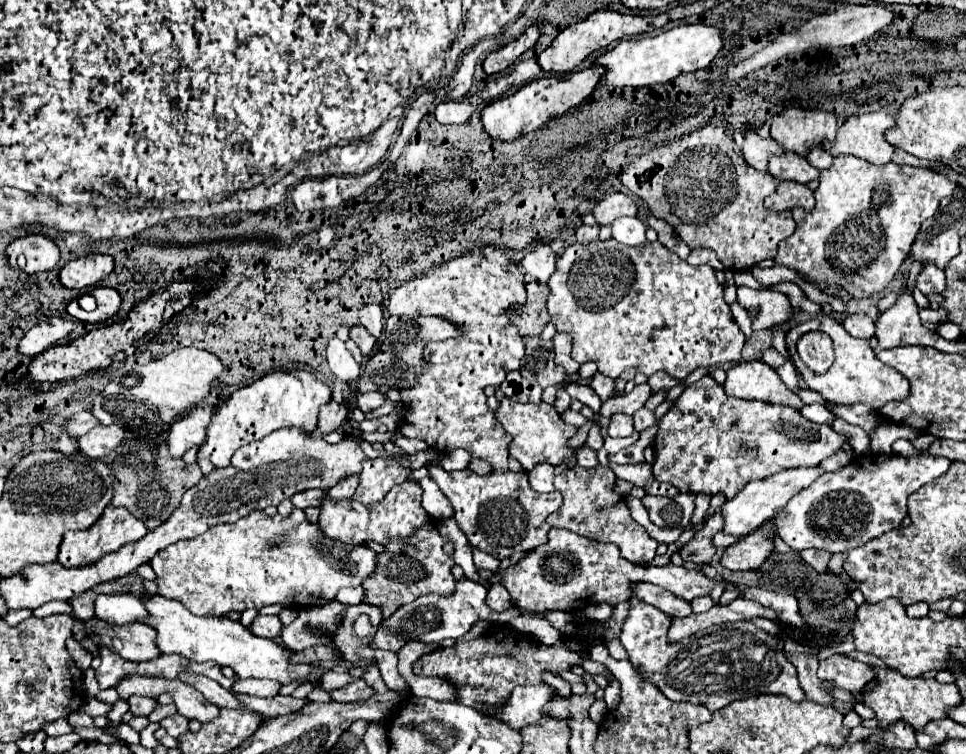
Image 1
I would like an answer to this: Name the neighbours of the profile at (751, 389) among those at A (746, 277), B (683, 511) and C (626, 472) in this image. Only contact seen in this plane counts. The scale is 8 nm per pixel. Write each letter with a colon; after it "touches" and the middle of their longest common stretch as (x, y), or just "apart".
A: apart
B: apart
C: apart

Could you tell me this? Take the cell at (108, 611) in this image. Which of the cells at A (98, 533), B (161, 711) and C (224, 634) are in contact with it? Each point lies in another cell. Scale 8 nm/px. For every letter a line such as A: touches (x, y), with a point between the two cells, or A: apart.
A: apart
B: apart
C: touches (145, 609)

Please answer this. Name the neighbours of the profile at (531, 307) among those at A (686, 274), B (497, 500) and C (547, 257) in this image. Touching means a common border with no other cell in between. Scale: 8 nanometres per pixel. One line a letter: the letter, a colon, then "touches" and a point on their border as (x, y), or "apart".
A: touches (546, 302)
B: apart
C: touches (538, 280)

